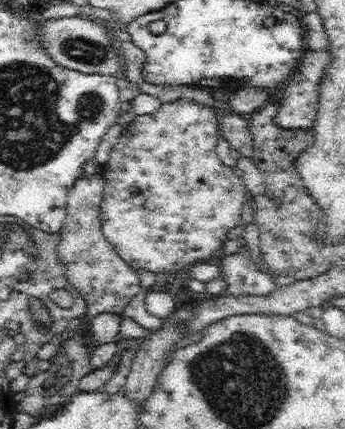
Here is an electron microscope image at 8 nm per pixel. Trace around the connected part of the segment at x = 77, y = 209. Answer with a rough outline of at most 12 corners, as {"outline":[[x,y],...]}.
{"outline":[[102,172],[67,193],[58,246],[83,322],[121,314],[141,279],[102,235]]}

